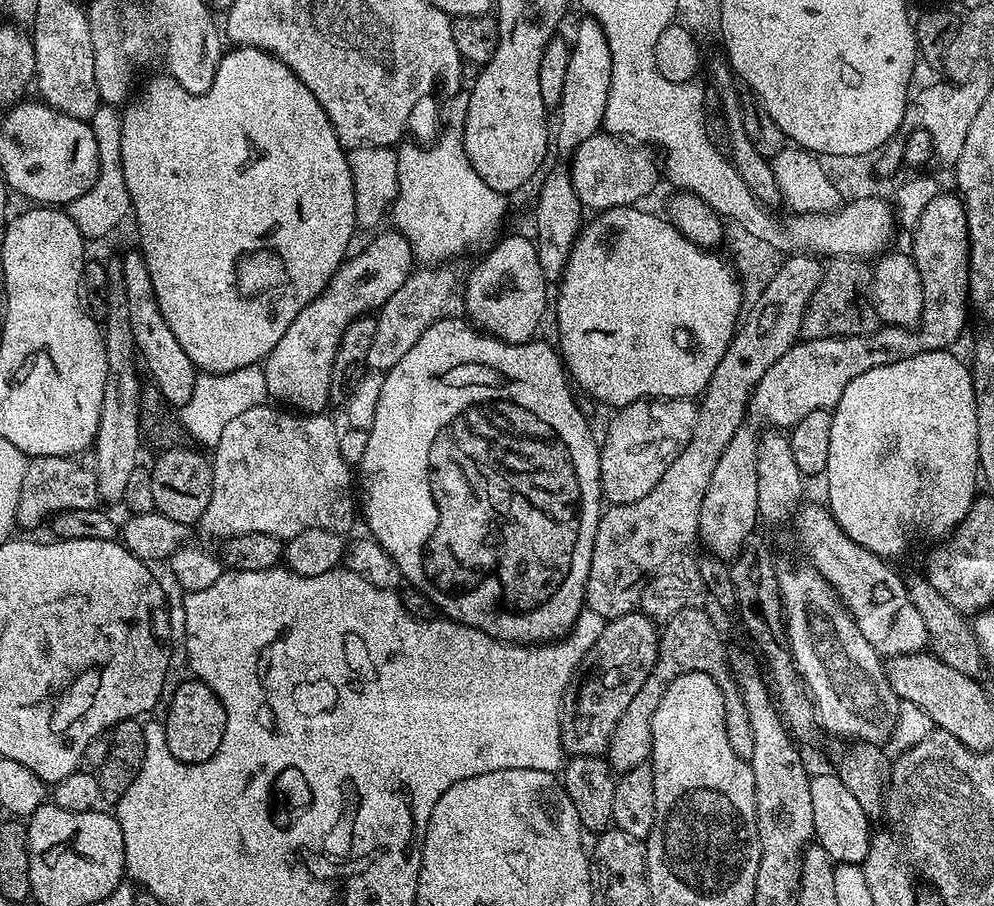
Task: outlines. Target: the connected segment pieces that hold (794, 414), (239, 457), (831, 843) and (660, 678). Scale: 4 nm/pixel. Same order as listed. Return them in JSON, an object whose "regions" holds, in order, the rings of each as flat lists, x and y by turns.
{"regions":[[[941,191,922,210,922,218,918,218,916,227,911,229,912,248,910,255,918,266,918,274,922,278,922,318,918,325,920,333,915,336,915,331,907,328,893,328,891,326,877,327,876,331,868,332,865,336,831,336,821,340,801,339,774,366,762,374,762,378,752,389,752,399,748,402,746,413,749,421,756,424,773,424,776,430,791,430,795,424,802,422,806,414,823,408,835,409,836,403,842,398,842,390,858,378,858,374,866,374,866,370,874,370,878,366,890,366,890,362,898,362,903,356,913,356,921,350,944,350,960,336,964,323,968,320,968,308,970,312,970,293,968,291,968,223,964,213,964,201,959,195,951,191]],[[262,403,245,410,222,430,222,438,214,445,216,453,210,456,212,489,200,526,222,540,246,533,266,533,289,540,308,529,347,533,352,524,352,504,354,508,354,472,338,450,341,433,335,422,328,414,297,414,280,406,268,407]],[[835,771,817,772,810,779,810,802,814,802,815,843,824,848,826,854,836,864,863,865,872,845,874,828,868,825,870,817,867,812,862,810,858,798,854,798,854,794,850,794,850,786,846,786,844,779]],[[687,608,682,614,674,614,674,618,663,625,660,634,660,649,654,662,654,670,642,682,642,690,634,694,630,706,626,706,626,714,618,722,614,734,608,743,606,759,612,765,612,771,623,774,634,770,634,766,642,766,652,759,652,723,654,710,658,710,658,702,666,694,670,682,682,674,706,674,718,682,724,692,724,709,728,712,728,722,733,729,744,733,744,748,739,749,740,756,751,761,754,754,754,730,750,728,750,714,746,712,746,702,742,702,740,688,736,684,730,667,729,649,724,649,724,640,716,629,716,624,707,616,704,608]]]}

